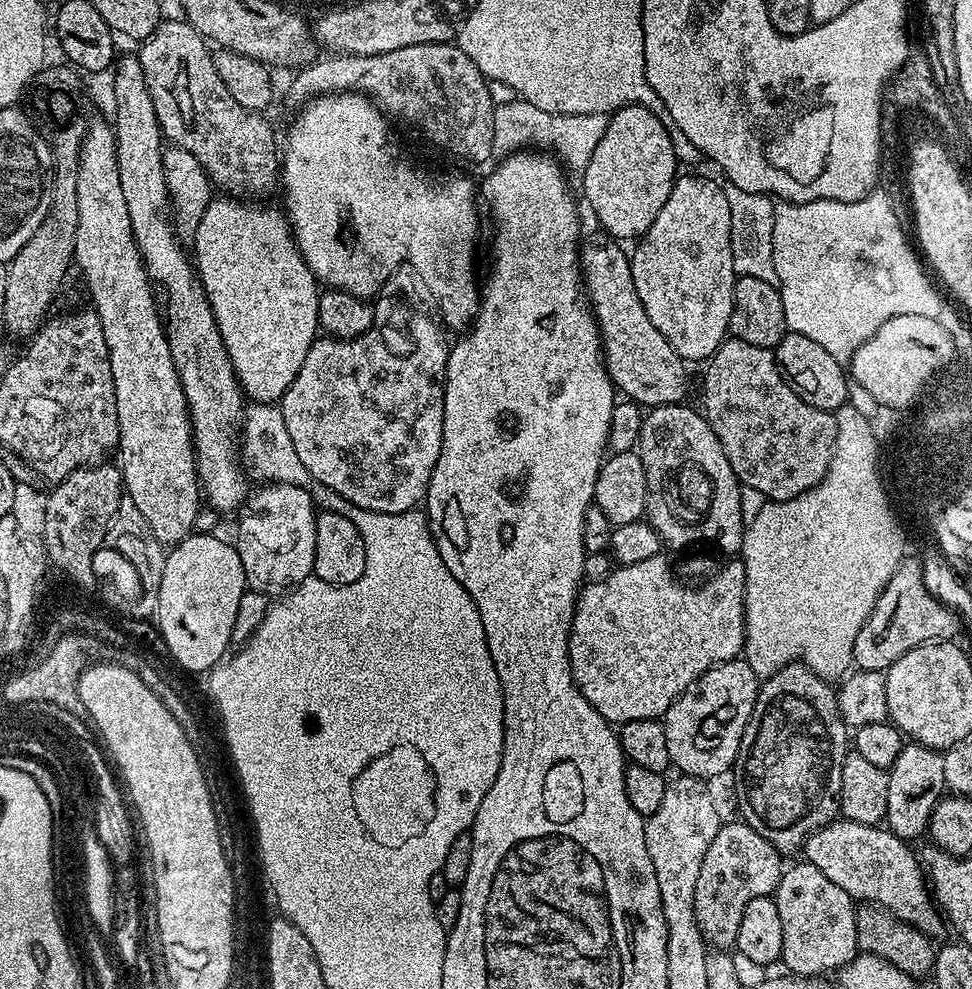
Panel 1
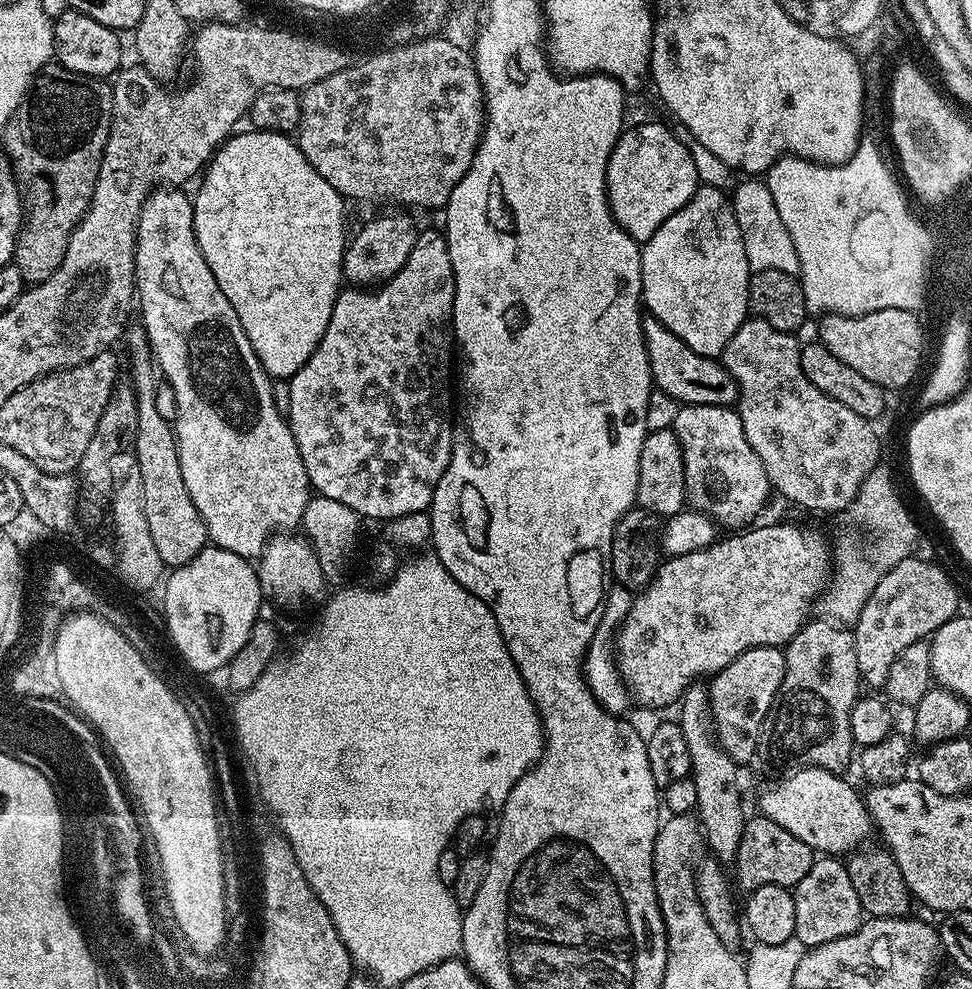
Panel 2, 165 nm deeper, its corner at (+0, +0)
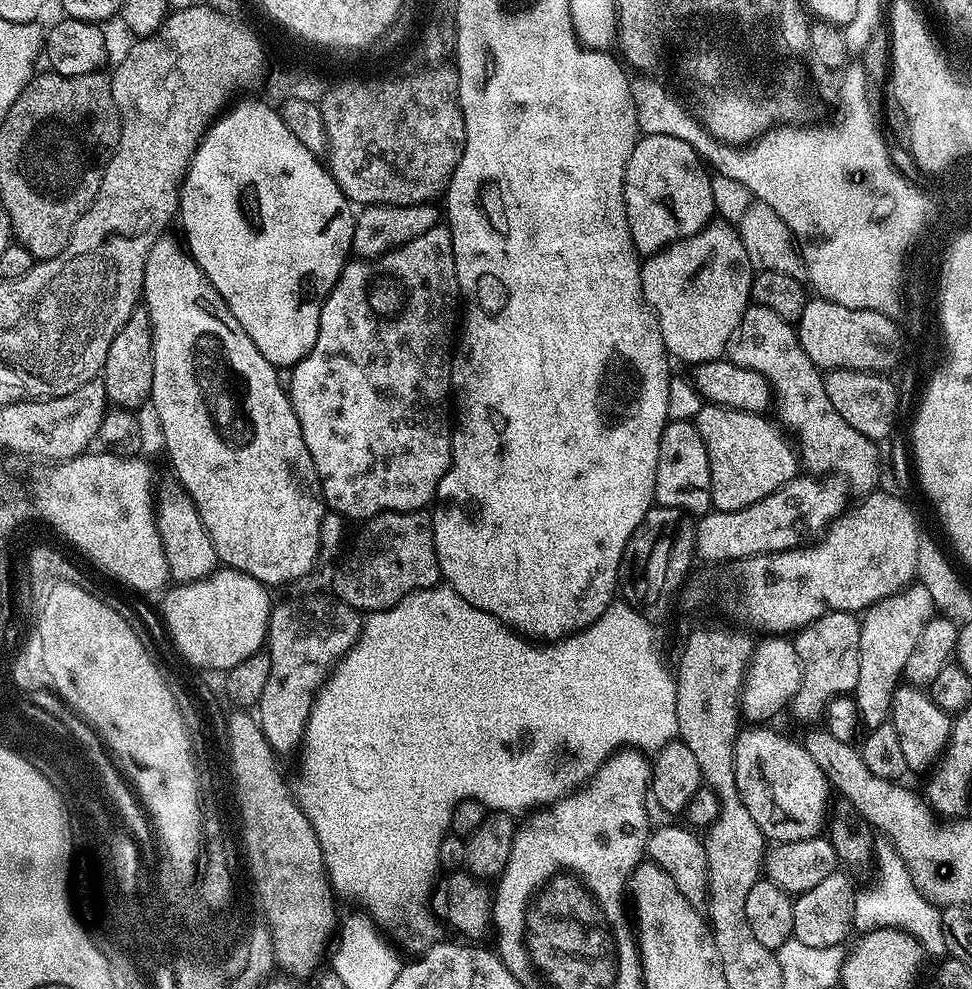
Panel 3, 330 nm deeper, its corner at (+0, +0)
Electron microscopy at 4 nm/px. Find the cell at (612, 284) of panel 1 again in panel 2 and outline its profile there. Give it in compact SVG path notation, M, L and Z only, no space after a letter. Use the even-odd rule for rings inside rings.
M648 318L643 321L644 341L648 351L648 361L652 367L652 383L672 400L685 404L718 404L732 406L737 403L738 393L734 378L724 369L719 359L702 354L694 354L682 338L670 334L662 322Z

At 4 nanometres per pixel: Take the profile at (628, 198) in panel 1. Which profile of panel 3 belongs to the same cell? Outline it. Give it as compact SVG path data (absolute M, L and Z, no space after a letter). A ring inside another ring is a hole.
M650 134L649 136L641 135L637 139L634 150L630 156L630 162L624 167L624 201L628 203L626 206L626 214L628 215L628 225L630 226L630 234L637 252L641 257L649 258L655 256L657 252L663 252L672 247L677 241L685 241L690 236L696 236L699 232L703 232L708 224L713 223L714 213L716 211L714 204L713 191L711 190L711 180L709 169L706 167L700 156L690 146L686 146L686 142L681 142L678 138L670 138L670 134Z

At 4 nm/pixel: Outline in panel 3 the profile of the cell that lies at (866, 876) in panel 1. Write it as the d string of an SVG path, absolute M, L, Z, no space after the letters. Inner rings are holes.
M752 726L749 732L741 731L732 752L738 790L746 810L750 810L750 818L758 822L764 837L776 844L821 835L829 815L828 780L799 739L791 740L768 727L772 726Z

